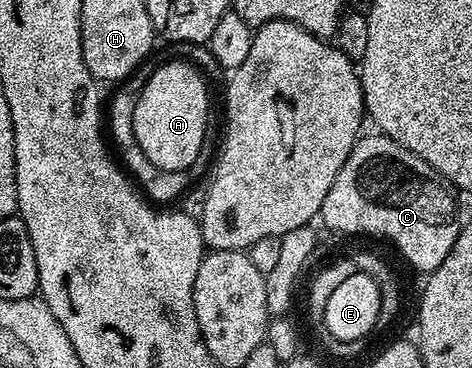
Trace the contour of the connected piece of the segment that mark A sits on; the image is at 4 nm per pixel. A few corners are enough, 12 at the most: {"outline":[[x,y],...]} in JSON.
{"outline":[[176,59],[154,68],[130,114],[158,169],[192,169],[208,87]]}

